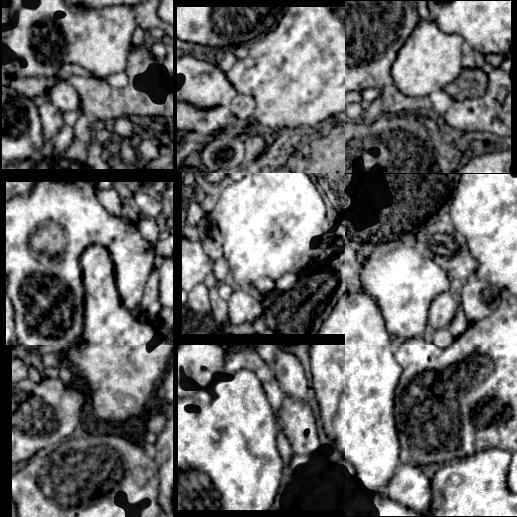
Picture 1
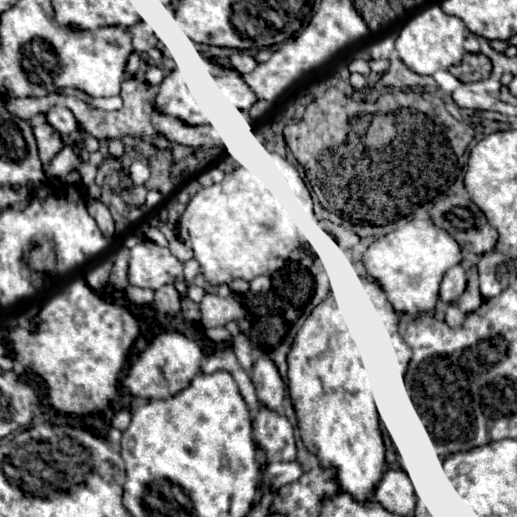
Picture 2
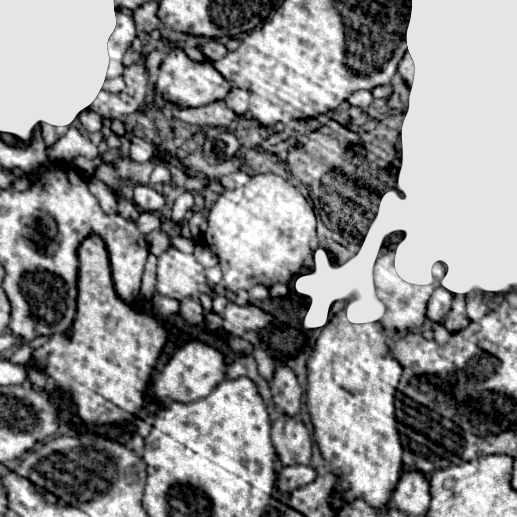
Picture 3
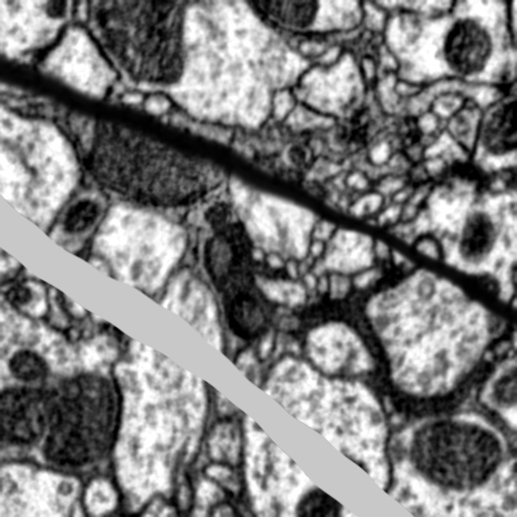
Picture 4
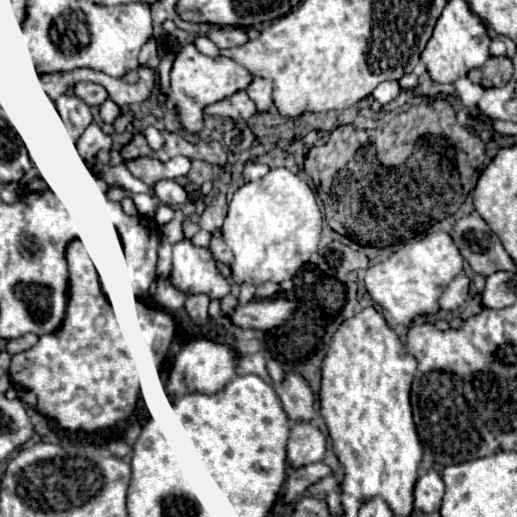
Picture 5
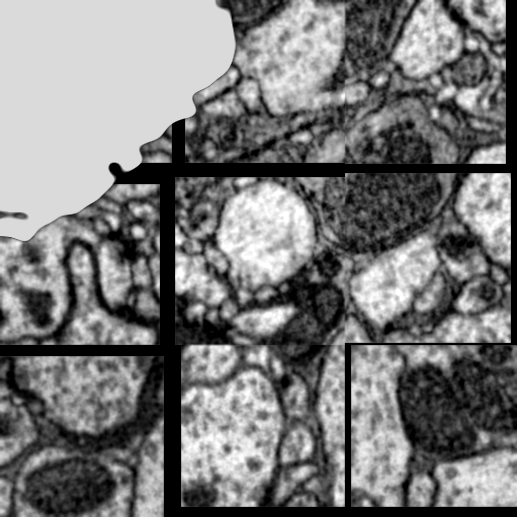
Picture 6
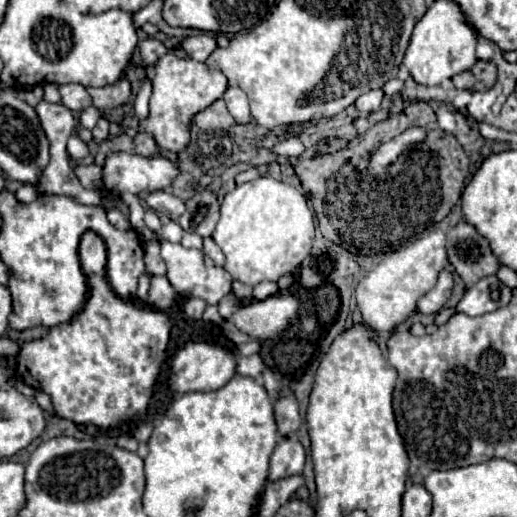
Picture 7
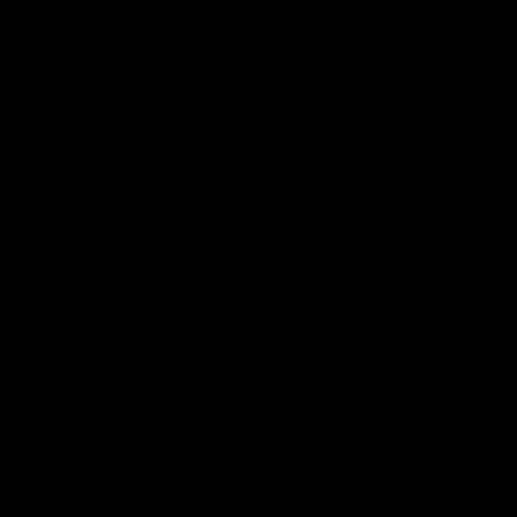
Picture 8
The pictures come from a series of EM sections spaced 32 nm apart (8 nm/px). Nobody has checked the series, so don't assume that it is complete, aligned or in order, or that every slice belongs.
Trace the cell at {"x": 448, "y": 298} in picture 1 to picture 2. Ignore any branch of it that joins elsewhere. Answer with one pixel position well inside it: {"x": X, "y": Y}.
{"x": 454, "y": 285}

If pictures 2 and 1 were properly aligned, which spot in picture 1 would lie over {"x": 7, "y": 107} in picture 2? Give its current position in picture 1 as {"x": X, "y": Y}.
{"x": 14, "y": 86}

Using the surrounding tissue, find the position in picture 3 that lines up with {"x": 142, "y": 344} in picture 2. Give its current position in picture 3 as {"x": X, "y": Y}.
{"x": 167, "y": 354}

